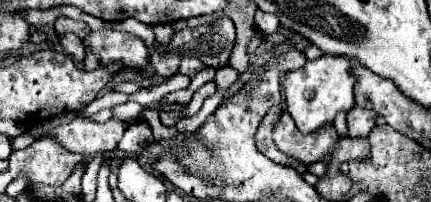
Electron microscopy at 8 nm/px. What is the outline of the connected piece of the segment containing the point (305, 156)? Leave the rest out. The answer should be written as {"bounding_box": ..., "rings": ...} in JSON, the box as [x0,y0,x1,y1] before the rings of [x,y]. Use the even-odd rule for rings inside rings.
{"bounding_box":[273,112,339,166],"rings":[[[283,112],[273,128],[273,140],[283,154],[309,166],[317,160],[325,160],[335,150],[339,134],[333,124],[325,124],[321,132],[301,134],[289,114]]]}

